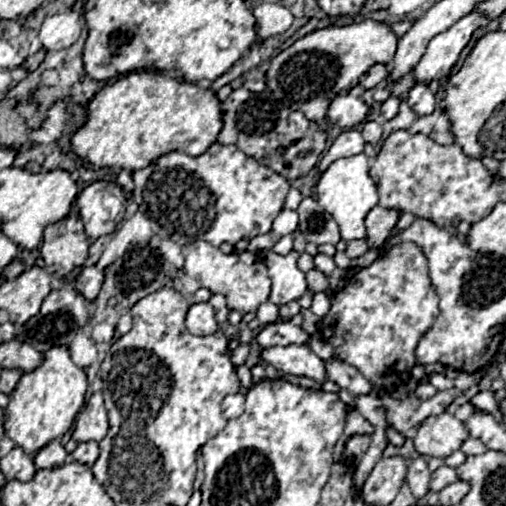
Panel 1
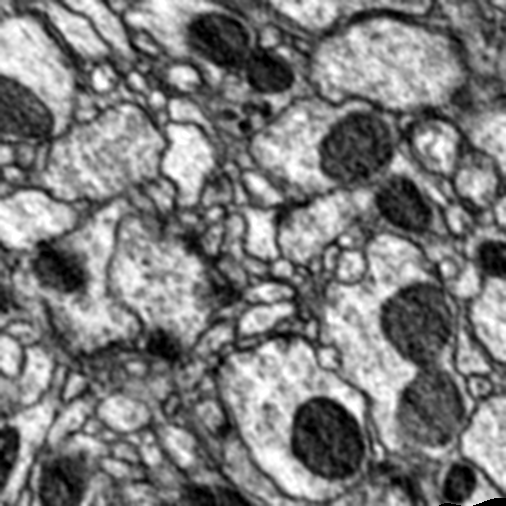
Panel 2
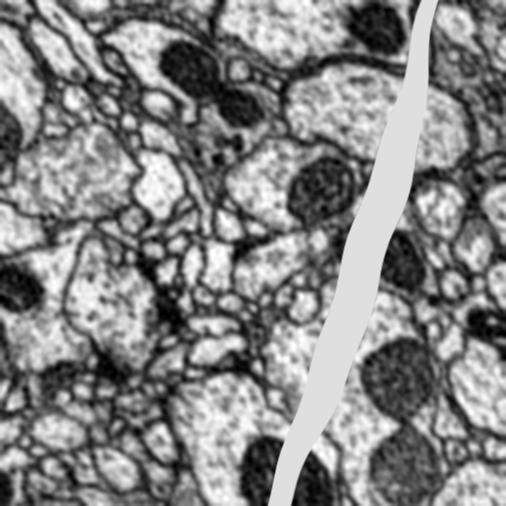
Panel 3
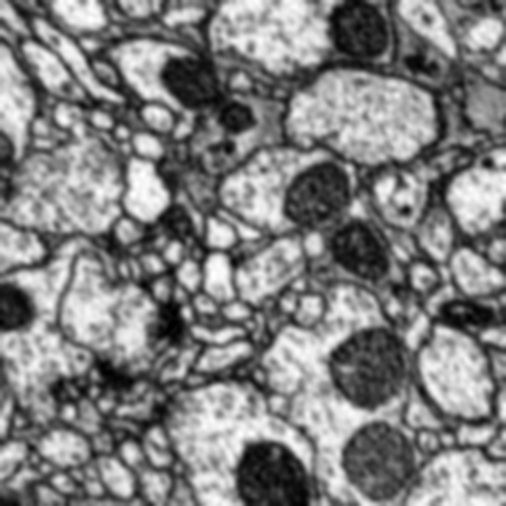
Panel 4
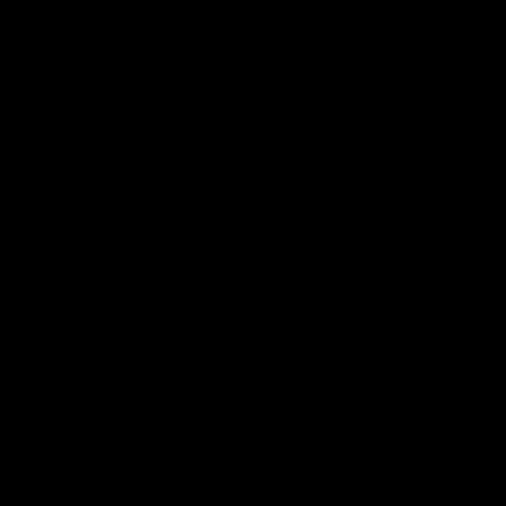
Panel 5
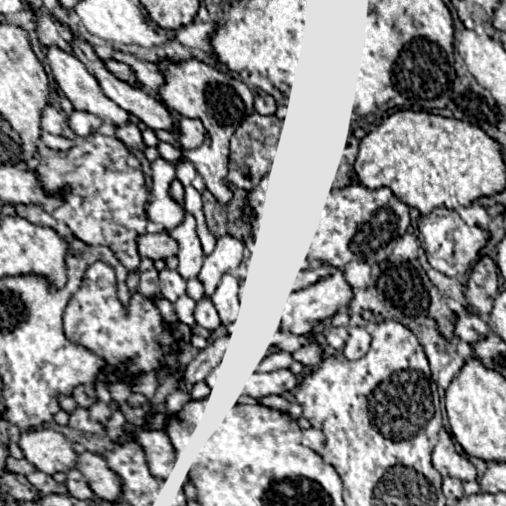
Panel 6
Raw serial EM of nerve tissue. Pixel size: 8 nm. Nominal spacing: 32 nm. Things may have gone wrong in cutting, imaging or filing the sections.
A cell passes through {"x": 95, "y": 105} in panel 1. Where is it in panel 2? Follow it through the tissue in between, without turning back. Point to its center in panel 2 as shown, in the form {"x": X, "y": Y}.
{"x": 402, "y": 67}

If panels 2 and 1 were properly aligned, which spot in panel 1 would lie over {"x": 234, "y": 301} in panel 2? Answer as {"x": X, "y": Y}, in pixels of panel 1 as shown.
{"x": 319, "y": 339}

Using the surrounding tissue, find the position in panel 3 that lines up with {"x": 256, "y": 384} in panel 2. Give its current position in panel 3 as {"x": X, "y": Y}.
{"x": 208, "y": 419}

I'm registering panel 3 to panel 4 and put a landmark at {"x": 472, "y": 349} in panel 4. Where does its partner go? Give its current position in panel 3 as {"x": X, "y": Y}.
{"x": 501, "y": 362}

